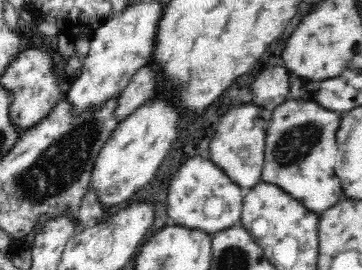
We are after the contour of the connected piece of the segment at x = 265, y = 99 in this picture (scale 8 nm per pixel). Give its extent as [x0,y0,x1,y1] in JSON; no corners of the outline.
[253,67,289,109]

